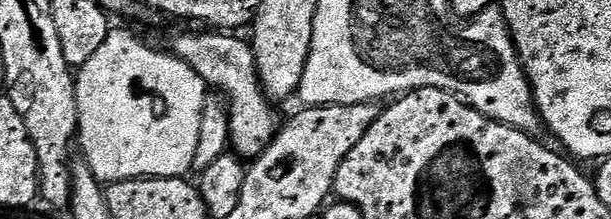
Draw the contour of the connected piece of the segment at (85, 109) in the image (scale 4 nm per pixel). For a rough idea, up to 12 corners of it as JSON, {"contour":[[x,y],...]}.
{"contour":[[113,29],[76,72],[102,184],[185,177],[207,85]]}

